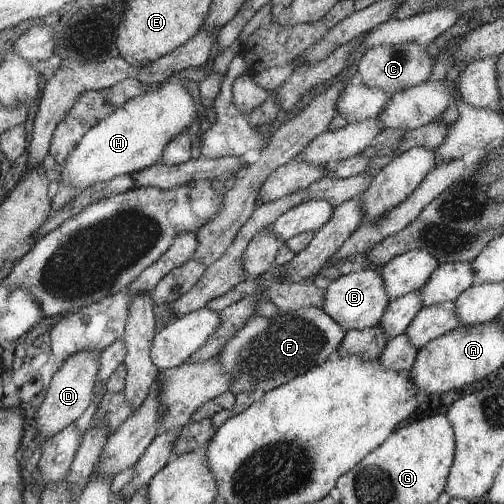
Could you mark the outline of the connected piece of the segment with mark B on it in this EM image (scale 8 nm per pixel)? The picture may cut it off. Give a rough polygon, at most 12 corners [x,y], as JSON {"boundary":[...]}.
{"boundary":[[383,274],[341,275],[322,304],[340,327],[378,327],[391,304]]}

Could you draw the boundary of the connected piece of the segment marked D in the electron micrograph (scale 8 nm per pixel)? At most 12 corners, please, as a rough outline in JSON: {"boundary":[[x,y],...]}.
{"boundary":[[80,350],[54,374],[36,412],[53,438],[94,400],[101,353]]}

